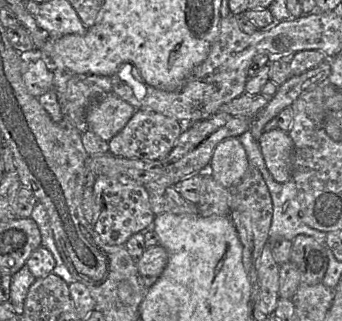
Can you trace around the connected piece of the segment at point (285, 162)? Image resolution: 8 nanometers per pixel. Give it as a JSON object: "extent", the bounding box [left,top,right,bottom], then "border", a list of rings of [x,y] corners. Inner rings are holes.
{"extent":[257,128,294,183],"border":[[[276,128],[263,132],[257,142],[273,179],[278,183],[291,180],[294,146],[288,133]]]}

